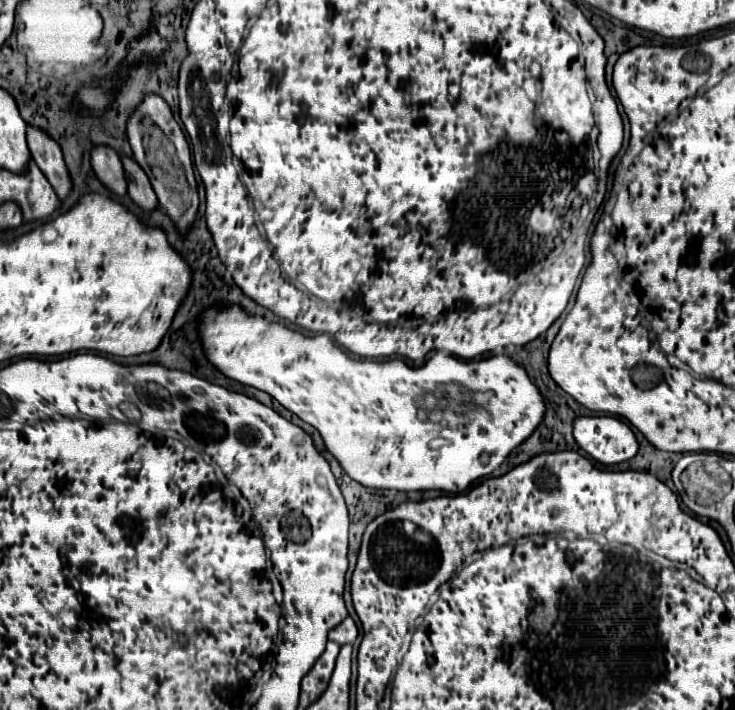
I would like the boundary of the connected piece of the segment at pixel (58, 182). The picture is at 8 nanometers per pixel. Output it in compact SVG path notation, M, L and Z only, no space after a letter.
M27 128L27 144L35 164L41 168L53 190L57 192L59 200L65 200L71 192L71 176L63 162L61 148L55 140L51 140L43 130Z

